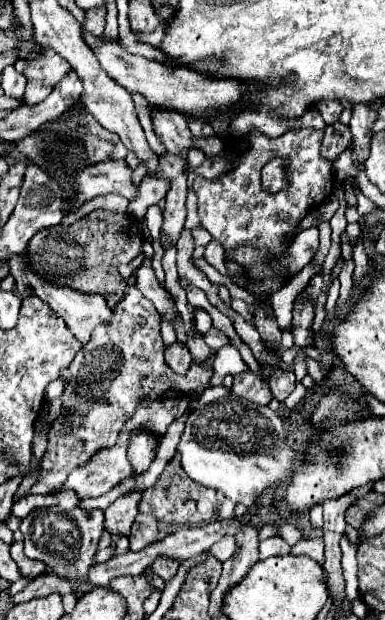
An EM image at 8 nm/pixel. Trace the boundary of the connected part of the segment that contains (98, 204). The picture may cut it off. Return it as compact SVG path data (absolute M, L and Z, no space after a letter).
M106 194L93 198L86 203L84 203L75 212L70 212L62 225L72 225L76 220L88 215L95 209L104 209L108 211L115 211L120 213L126 213L129 200L117 194Z

